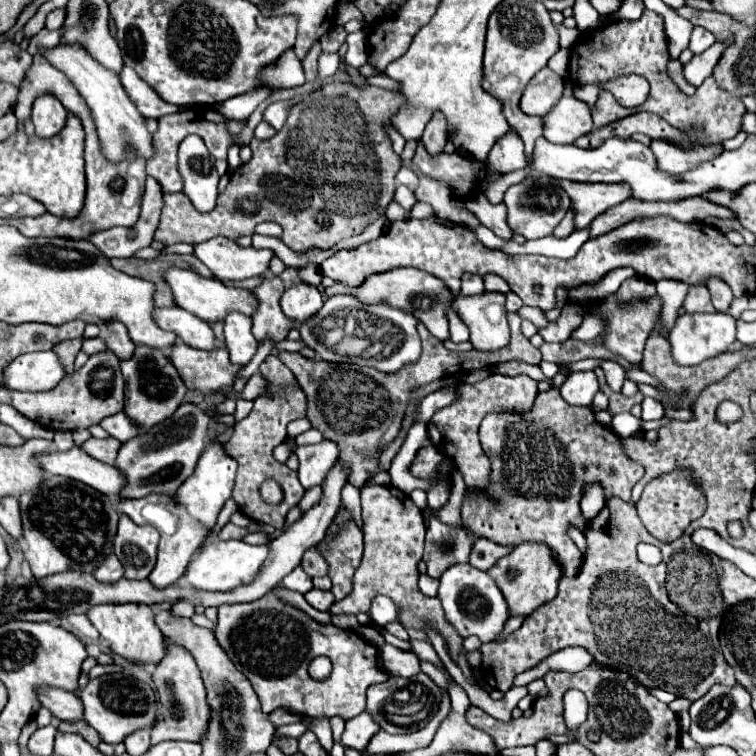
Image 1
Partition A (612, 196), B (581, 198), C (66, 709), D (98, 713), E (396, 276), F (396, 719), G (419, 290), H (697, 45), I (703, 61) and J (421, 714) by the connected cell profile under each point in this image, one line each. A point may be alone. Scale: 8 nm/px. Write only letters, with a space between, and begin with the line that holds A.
A B
C
D
E G
F J
H
I

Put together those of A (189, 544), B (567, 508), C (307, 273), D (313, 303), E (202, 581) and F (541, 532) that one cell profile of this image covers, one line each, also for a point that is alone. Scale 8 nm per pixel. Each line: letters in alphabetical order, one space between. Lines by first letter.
A
B F
C
D
E

